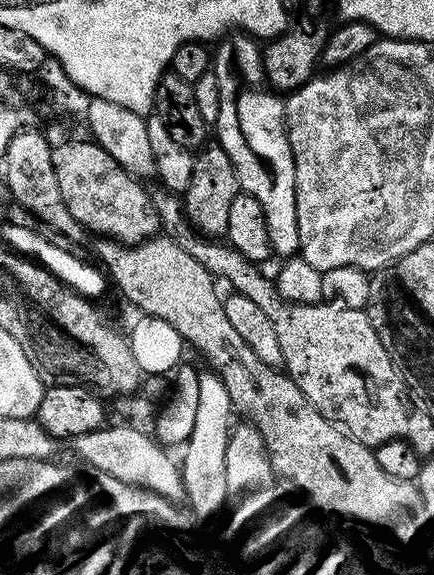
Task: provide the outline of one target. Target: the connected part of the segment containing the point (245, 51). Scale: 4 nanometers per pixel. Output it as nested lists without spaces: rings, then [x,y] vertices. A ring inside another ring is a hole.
[[[228,34],[218,41],[217,47],[213,52],[213,71],[217,90],[221,90],[221,114],[217,114],[214,135],[219,135],[217,142],[233,162],[240,189],[257,198],[261,210],[265,210],[272,253],[279,258],[298,257],[301,234],[297,230],[295,163],[287,137],[284,101],[267,83],[261,44],[256,37]]]

